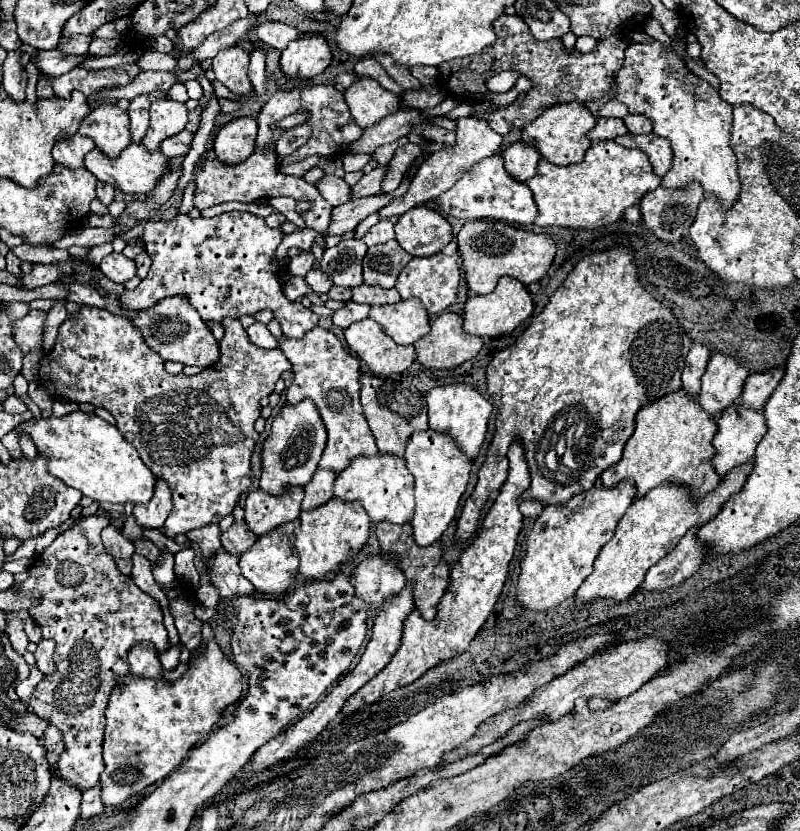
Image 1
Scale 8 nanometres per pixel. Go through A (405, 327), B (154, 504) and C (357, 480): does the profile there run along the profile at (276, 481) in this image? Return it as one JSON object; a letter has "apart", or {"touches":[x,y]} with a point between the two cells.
{"A":"apart","B":"apart","C":"apart"}

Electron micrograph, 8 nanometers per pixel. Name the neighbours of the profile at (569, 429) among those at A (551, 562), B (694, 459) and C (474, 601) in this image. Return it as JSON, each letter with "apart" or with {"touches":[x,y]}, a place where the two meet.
{"A":{"touches":[572,496]},"B":{"touches":[634,428]},"C":{"touches":[507,466]}}

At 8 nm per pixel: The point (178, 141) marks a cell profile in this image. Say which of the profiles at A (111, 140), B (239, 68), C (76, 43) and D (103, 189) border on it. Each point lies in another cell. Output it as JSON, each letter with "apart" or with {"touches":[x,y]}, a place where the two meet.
{"A":"apart","B":"apart","C":"apart","D":"apart"}

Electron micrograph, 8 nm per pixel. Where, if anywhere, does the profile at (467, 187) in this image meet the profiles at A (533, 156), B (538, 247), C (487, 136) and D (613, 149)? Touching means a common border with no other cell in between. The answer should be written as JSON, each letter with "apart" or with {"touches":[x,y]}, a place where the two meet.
{"A":{"touches":[508,171]},"B":{"touches":[490,220]},"C":{"touches":[463,171]},"D":{"touches":[534,201]}}

